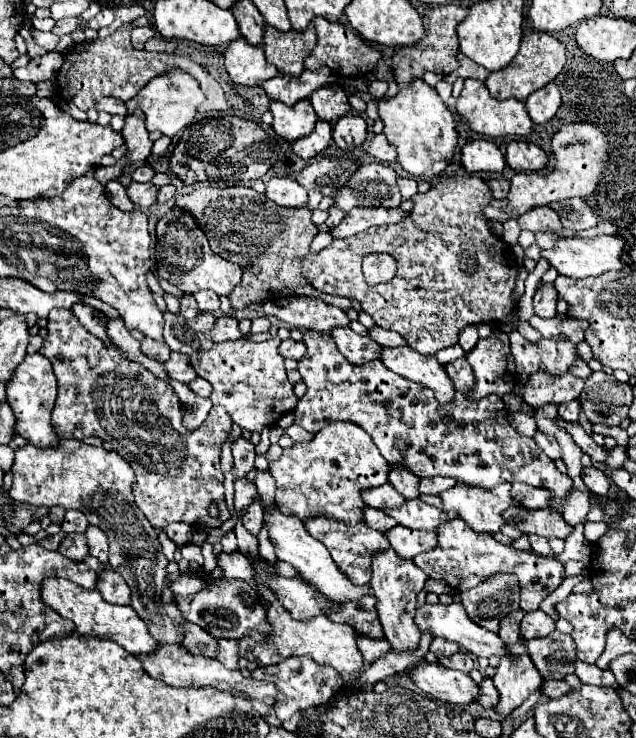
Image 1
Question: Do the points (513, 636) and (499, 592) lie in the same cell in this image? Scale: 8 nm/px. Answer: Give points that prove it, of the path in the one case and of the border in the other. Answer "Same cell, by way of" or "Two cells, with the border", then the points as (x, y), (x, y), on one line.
Two cells, with the border (501, 617), (511, 615), (512, 611), (517, 611), (520, 609)

